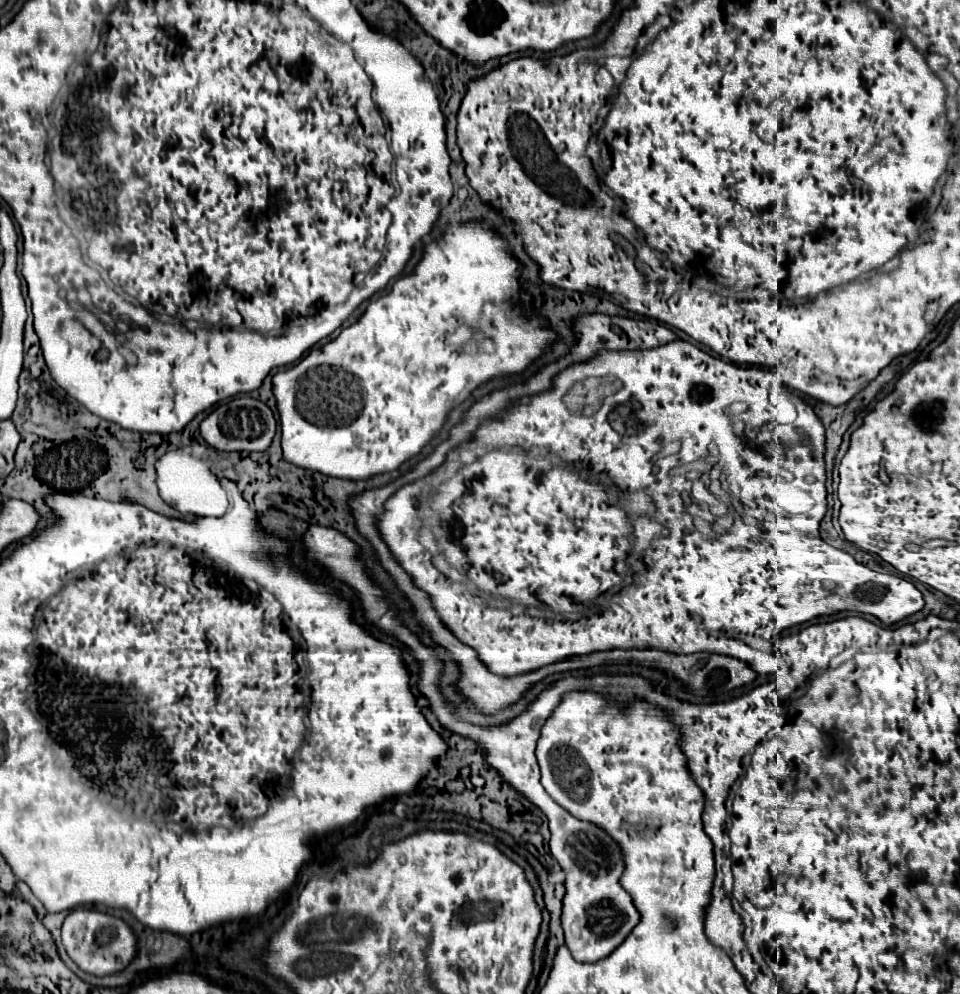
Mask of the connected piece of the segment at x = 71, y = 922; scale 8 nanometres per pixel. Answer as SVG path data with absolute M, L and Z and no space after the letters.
M76 909L66 917L62 925L62 945L68 957L84 973L90 973L94 977L106 977L126 969L138 953L138 937L134 935L132 927L122 919L116 919L94 909Z

